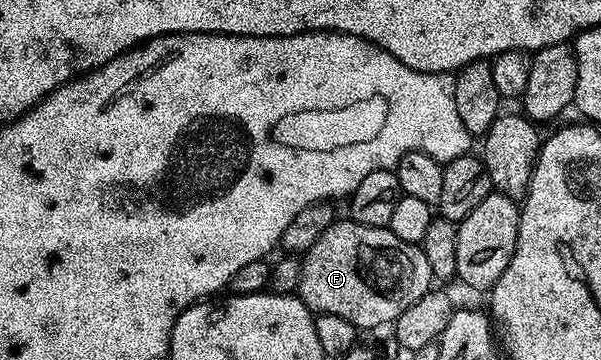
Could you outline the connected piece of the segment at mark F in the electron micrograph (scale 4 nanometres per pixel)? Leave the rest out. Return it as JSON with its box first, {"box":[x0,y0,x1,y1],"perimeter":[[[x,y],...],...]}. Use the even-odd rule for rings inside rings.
{"box":[298,219,433,331],"perimeter":[[[351,219],[343,220],[332,222],[326,231],[322,231],[322,239],[318,239],[318,243],[314,243],[314,247],[303,254],[298,296],[313,314],[338,315],[360,331],[376,329],[379,325],[391,326],[398,315],[410,307],[410,303],[418,303],[418,299],[422,299],[422,295],[433,288],[430,263],[426,263],[426,255],[420,245],[411,245],[398,239],[398,235],[386,227],[379,229]]]}

